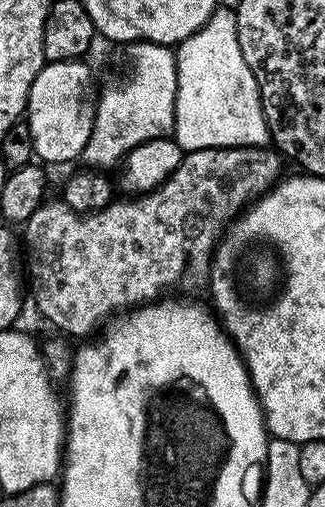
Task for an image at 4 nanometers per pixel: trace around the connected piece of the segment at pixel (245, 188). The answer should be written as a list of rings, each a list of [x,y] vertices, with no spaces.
[[[269,146],[260,147],[209,147],[208,149],[196,149],[195,151],[187,151],[183,154],[179,167],[171,173],[162,184],[153,191],[135,194],[132,199],[115,198],[107,207],[99,211],[91,211],[88,215],[81,215],[71,209],[69,205],[61,201],[42,202],[36,209],[36,213],[32,213],[32,217],[28,217],[28,221],[21,228],[20,239],[26,242],[26,259],[24,255],[24,267],[30,270],[30,283],[28,279],[28,291],[34,294],[34,303],[38,306],[38,311],[51,323],[54,327],[59,327],[67,336],[70,335],[86,335],[89,331],[97,332],[115,313],[121,312],[123,309],[134,309],[139,305],[145,305],[161,300],[167,294],[169,287],[174,287],[182,279],[185,271],[190,271],[190,275],[194,279],[198,279],[207,274],[210,269],[210,260],[212,252],[218,245],[219,239],[222,238],[227,227],[230,226],[232,220],[243,209],[251,206],[255,201],[261,200],[263,196],[283,178],[282,163],[284,159],[277,150],[271,149]]]

